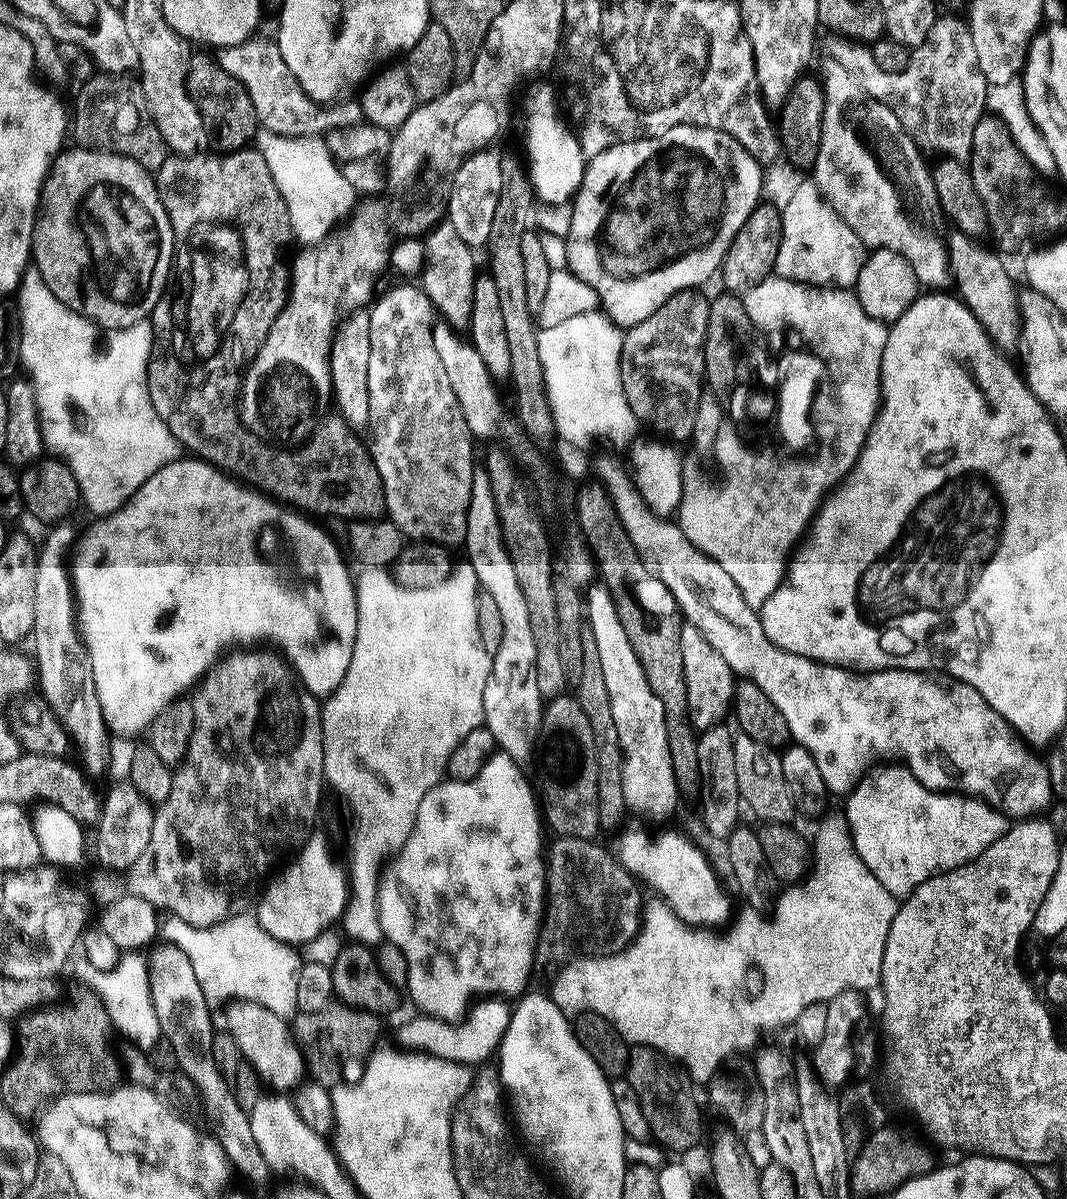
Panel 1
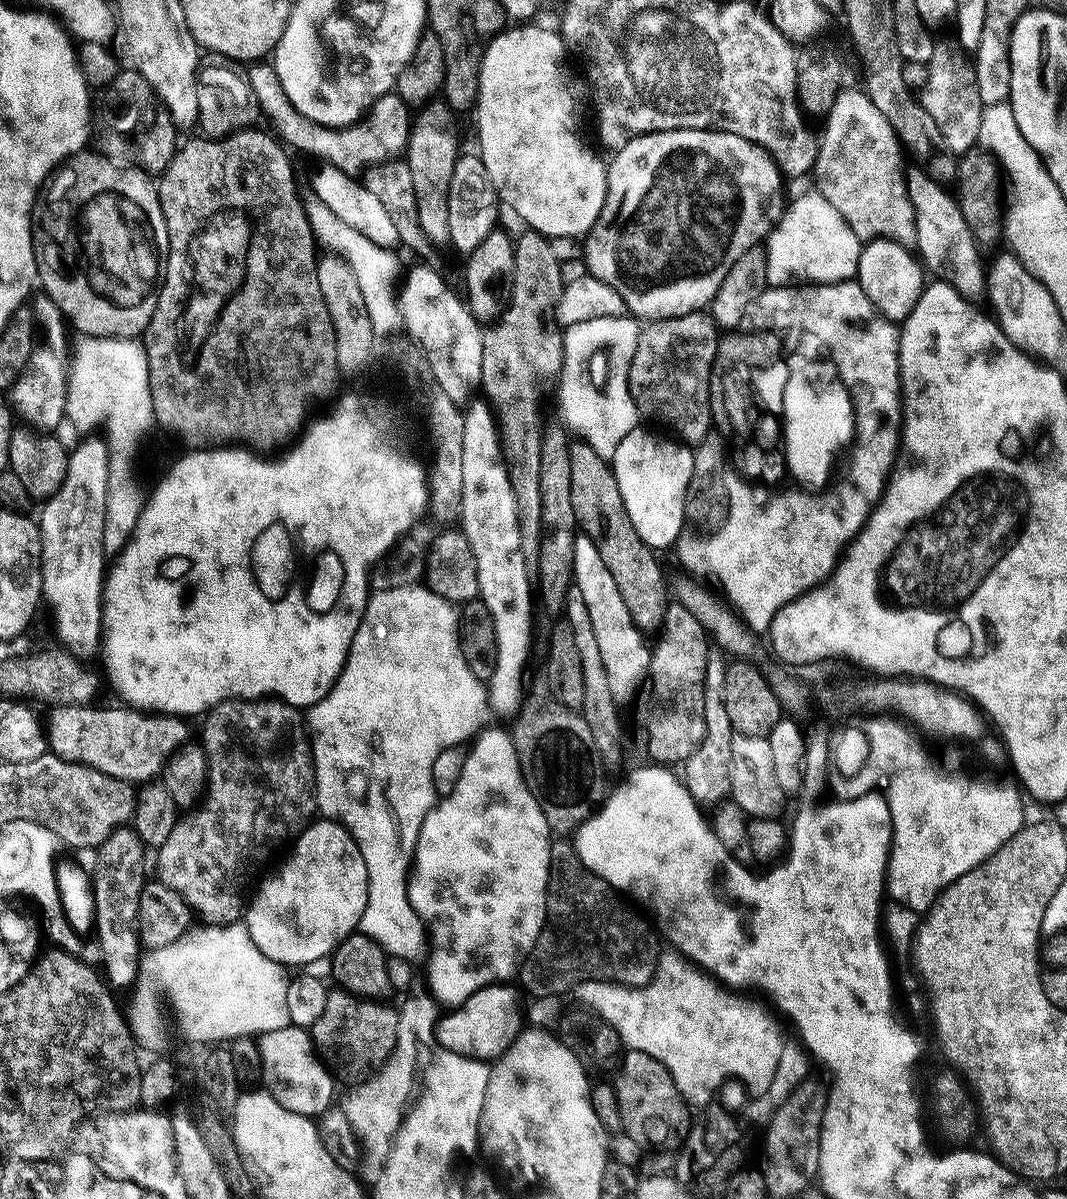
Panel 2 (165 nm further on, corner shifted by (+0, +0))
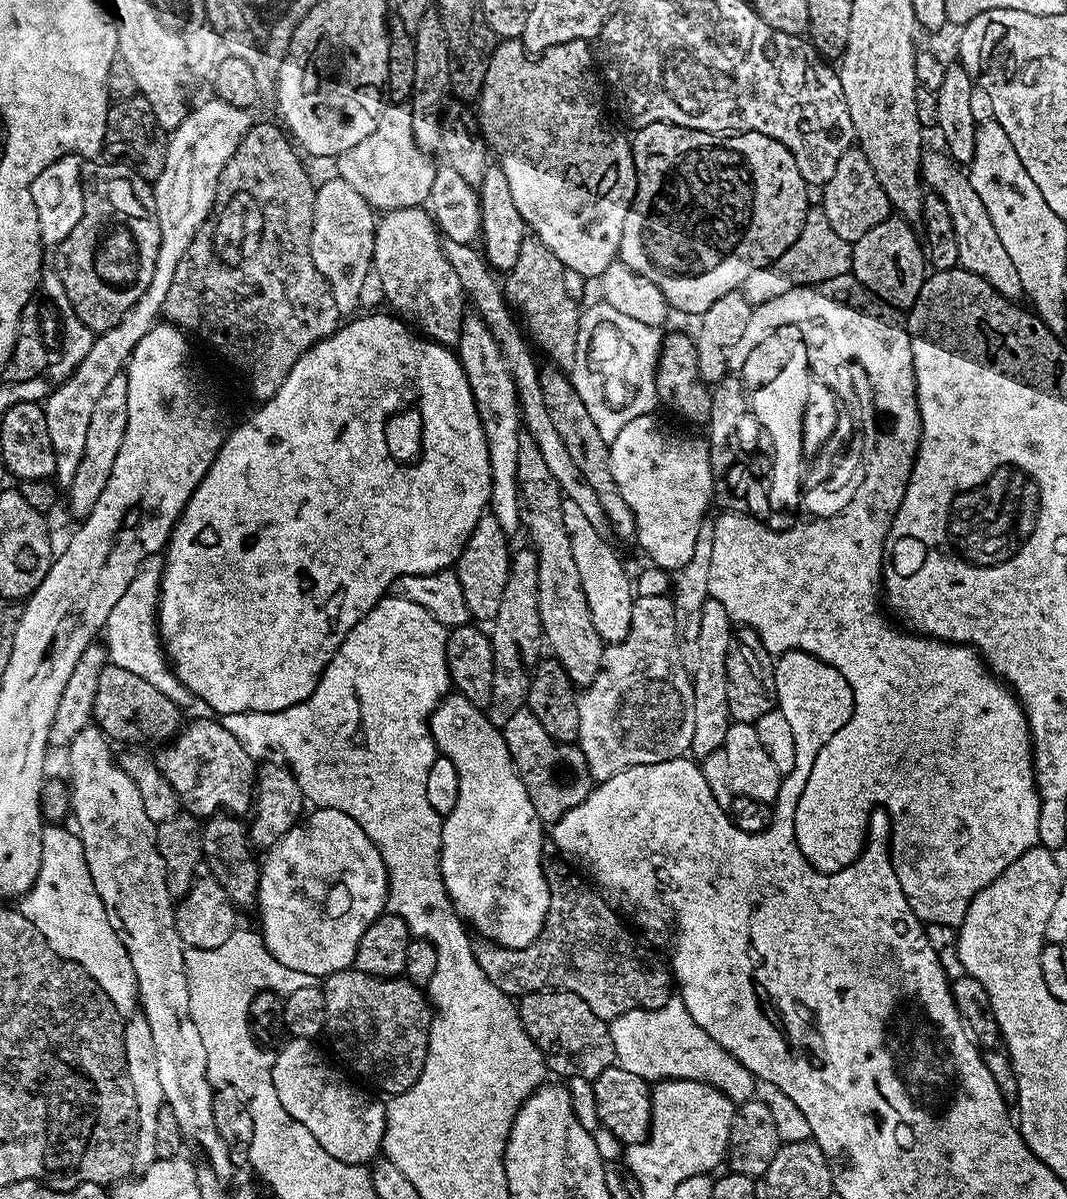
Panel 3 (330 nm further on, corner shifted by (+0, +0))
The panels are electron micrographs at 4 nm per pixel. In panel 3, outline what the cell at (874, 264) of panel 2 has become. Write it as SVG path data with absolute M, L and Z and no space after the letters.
M889 215L888 219L878 222L874 230L866 230L862 238L858 238L852 245L851 275L862 288L868 289L875 299L883 302L889 309L904 308L911 310L916 305L918 294L922 290L926 279L926 261L921 241L912 233L913 225L899 215Z

